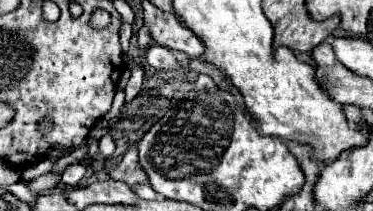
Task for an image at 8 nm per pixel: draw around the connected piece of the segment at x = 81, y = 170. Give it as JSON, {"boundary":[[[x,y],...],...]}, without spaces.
{"boundary":[[[79,162],[79,164],[67,166],[63,172],[63,180],[73,180],[73,184],[77,184],[83,178],[83,174],[87,172],[87,166],[89,166],[89,162]]]}

